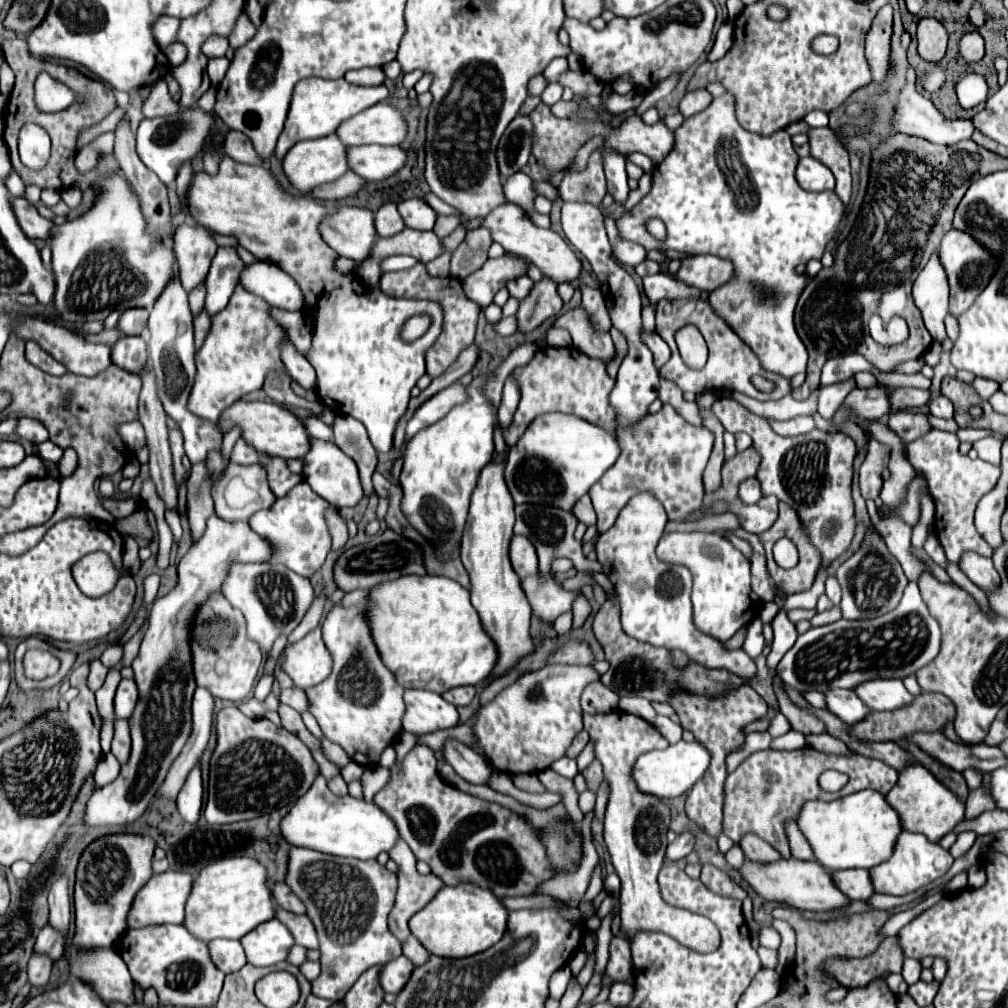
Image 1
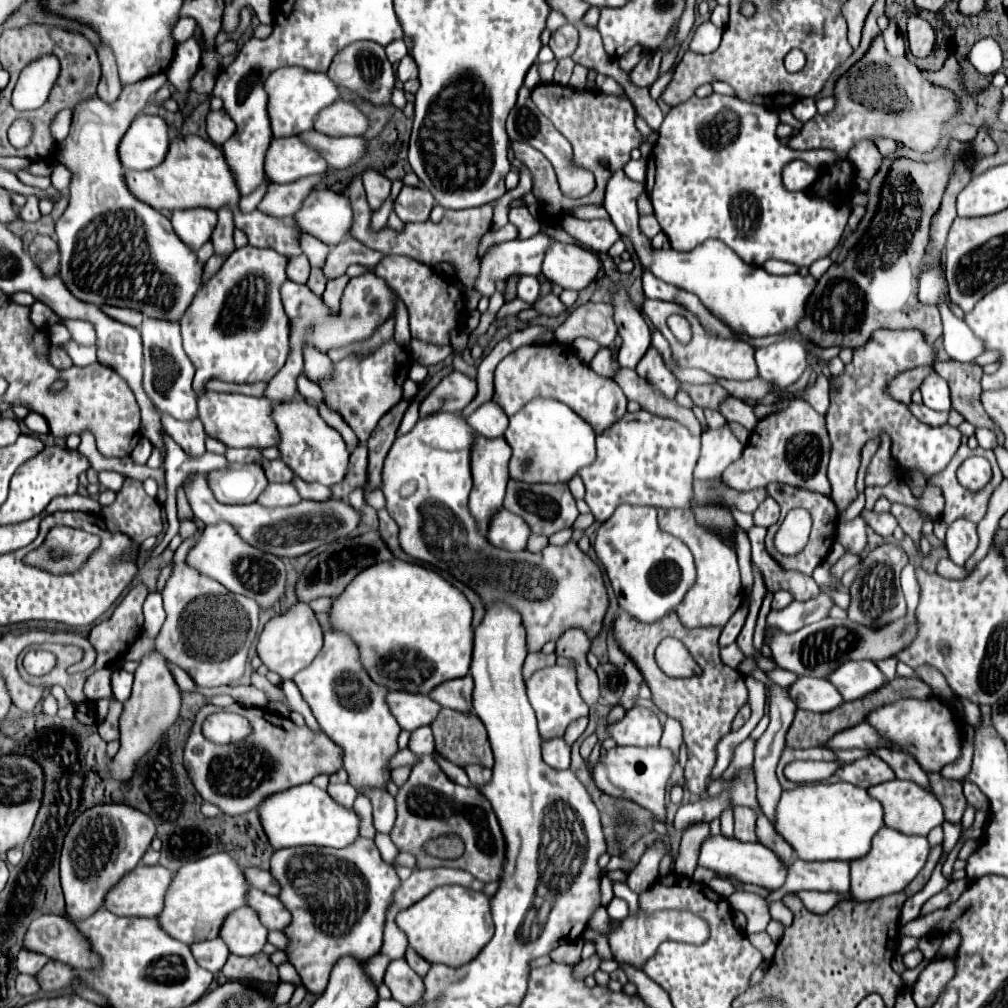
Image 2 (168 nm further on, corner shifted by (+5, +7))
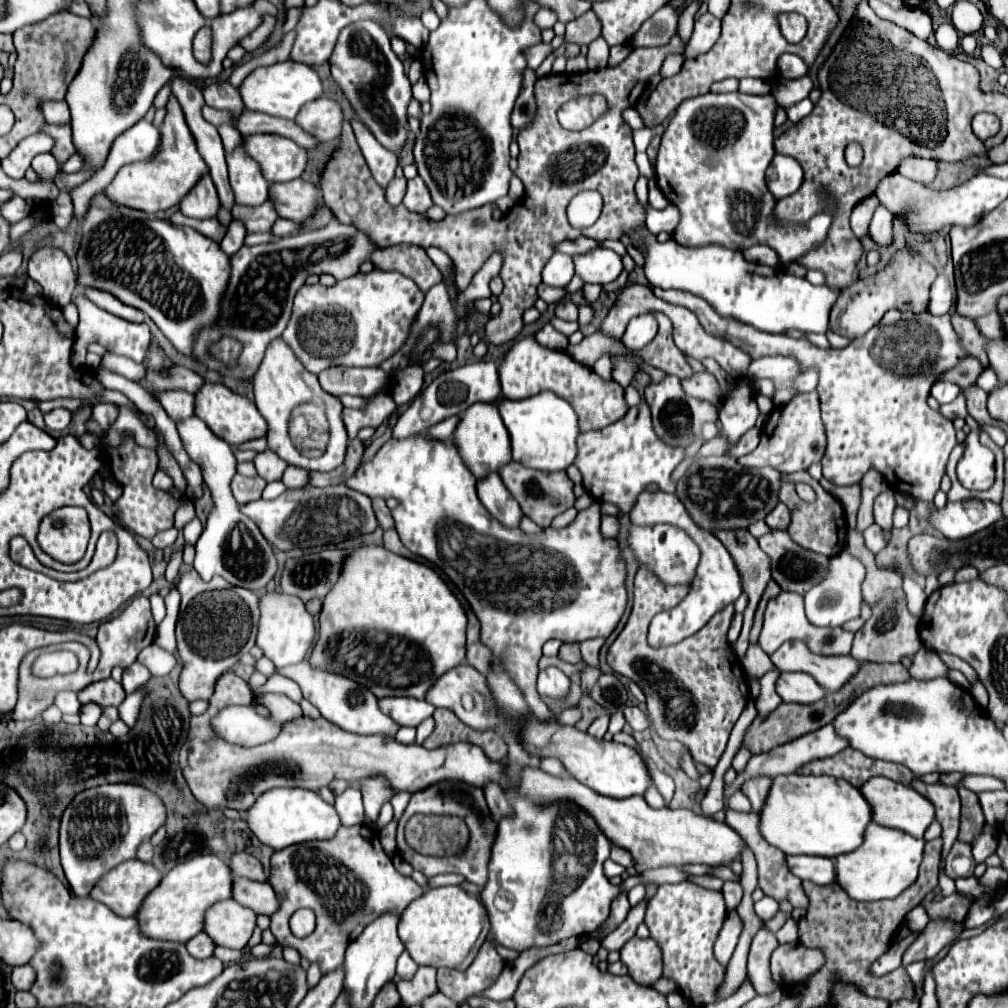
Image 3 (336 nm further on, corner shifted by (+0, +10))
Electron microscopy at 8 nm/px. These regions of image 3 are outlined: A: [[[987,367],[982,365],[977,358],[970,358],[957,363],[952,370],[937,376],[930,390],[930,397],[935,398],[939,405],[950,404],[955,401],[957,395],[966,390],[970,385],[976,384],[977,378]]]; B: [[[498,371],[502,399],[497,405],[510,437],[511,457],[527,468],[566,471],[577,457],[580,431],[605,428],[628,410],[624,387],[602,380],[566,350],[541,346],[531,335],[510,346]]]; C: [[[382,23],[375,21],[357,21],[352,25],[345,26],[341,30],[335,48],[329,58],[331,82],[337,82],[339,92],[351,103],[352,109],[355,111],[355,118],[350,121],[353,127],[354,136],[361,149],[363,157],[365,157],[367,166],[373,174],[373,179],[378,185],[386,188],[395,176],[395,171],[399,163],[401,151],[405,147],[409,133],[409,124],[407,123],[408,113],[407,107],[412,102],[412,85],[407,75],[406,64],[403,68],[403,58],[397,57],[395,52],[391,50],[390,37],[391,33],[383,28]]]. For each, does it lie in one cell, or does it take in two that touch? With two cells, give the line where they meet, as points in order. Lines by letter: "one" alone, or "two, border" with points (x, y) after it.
A: two, border (937, 380), (953, 381), (962, 390)
B: two, border (502, 397), (515, 400), (538, 391), (552, 391), (570, 405), (577, 416), (579, 431)
C: two, border (357, 116), (374, 137), (397, 157)

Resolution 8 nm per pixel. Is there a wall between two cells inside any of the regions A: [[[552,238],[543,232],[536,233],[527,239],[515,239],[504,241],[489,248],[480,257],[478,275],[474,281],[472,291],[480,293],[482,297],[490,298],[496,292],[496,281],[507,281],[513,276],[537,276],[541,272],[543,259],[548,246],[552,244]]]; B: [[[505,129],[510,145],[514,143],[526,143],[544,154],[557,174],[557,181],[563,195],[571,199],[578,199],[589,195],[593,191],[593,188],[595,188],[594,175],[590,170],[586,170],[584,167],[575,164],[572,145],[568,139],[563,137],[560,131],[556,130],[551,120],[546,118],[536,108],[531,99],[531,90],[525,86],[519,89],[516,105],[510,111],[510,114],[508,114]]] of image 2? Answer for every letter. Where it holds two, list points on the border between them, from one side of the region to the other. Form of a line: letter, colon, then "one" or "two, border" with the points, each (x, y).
A: one
B: one

